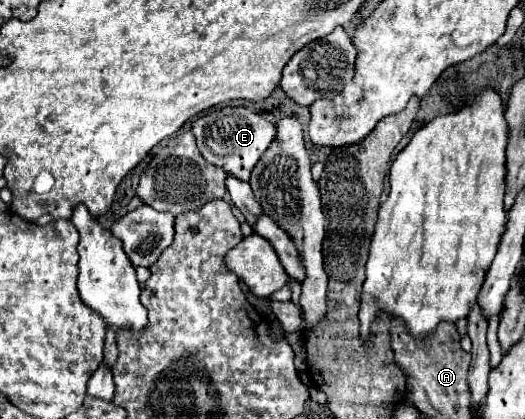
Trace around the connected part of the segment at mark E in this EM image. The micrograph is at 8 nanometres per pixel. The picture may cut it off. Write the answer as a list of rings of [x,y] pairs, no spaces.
[[[218,108],[218,110],[210,110],[202,116],[198,116],[192,122],[192,132],[196,136],[196,144],[200,154],[214,166],[222,168],[226,174],[240,178],[244,182],[248,182],[252,168],[256,166],[256,162],[260,160],[260,156],[266,152],[266,148],[270,146],[270,142],[274,140],[274,122],[268,122],[266,118],[262,118],[260,114],[248,110],[248,108]]]

